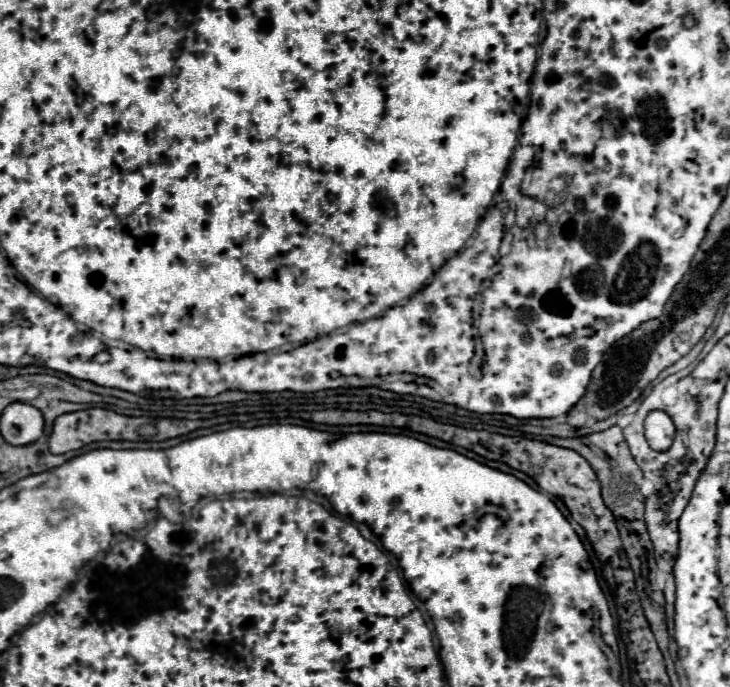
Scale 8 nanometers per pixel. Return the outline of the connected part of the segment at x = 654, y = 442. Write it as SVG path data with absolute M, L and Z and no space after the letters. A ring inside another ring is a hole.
M652 411L648 413L646 421L646 439L648 445L654 451L668 451L674 443L674 435L676 435L676 427L672 423L672 419L664 413L664 411Z

